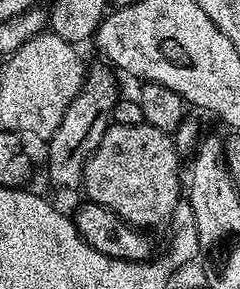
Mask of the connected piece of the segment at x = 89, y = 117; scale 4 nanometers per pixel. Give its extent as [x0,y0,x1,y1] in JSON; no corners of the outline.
[44,66,120,189]

